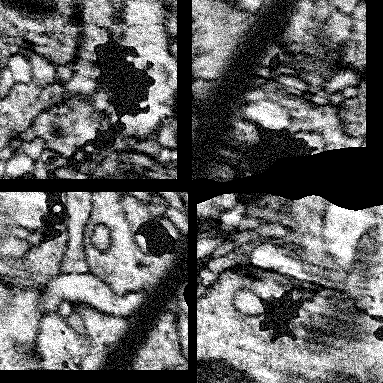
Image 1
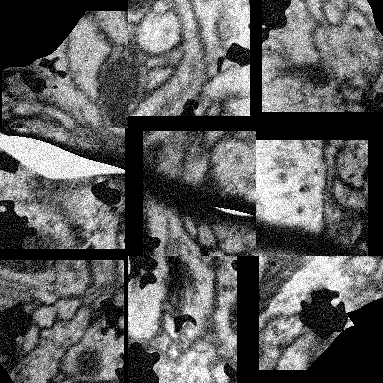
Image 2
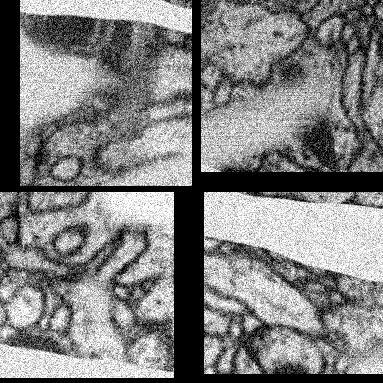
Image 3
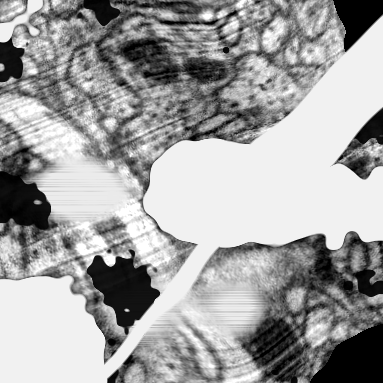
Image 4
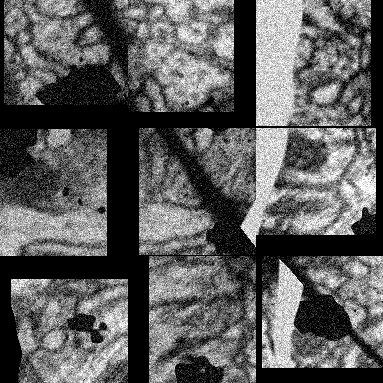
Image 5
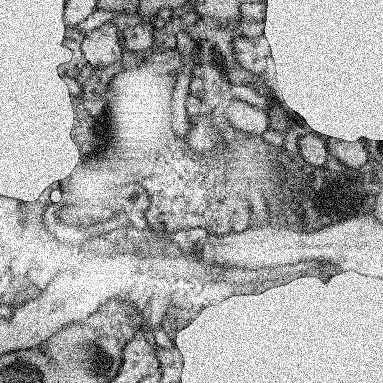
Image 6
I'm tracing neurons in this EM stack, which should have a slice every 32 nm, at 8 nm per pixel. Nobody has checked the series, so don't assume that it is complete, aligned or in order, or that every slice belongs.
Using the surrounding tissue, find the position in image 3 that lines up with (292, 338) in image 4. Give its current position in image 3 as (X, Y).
(33, 341)

